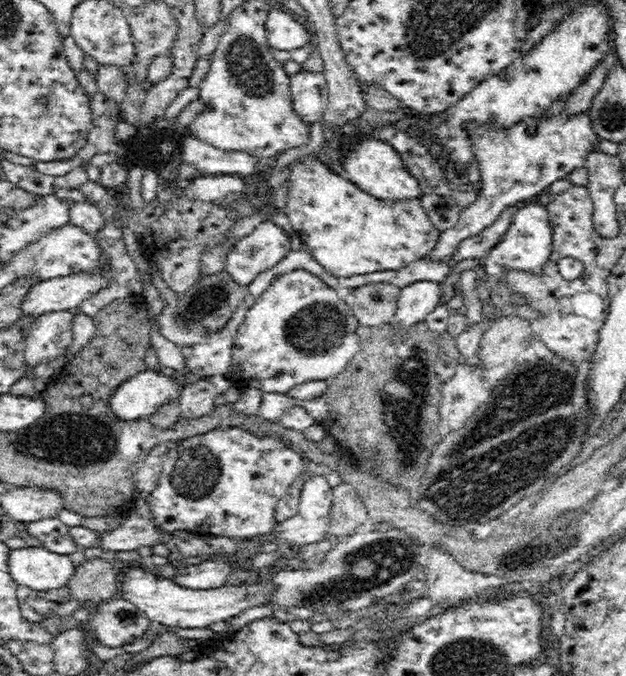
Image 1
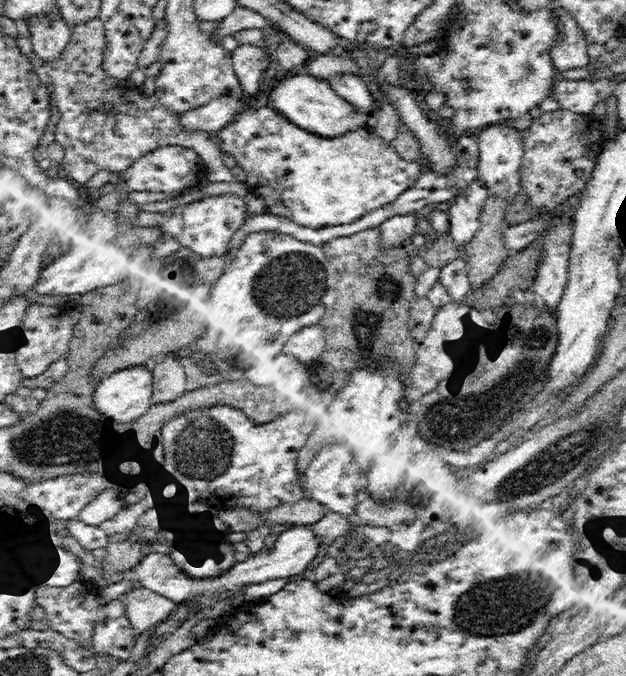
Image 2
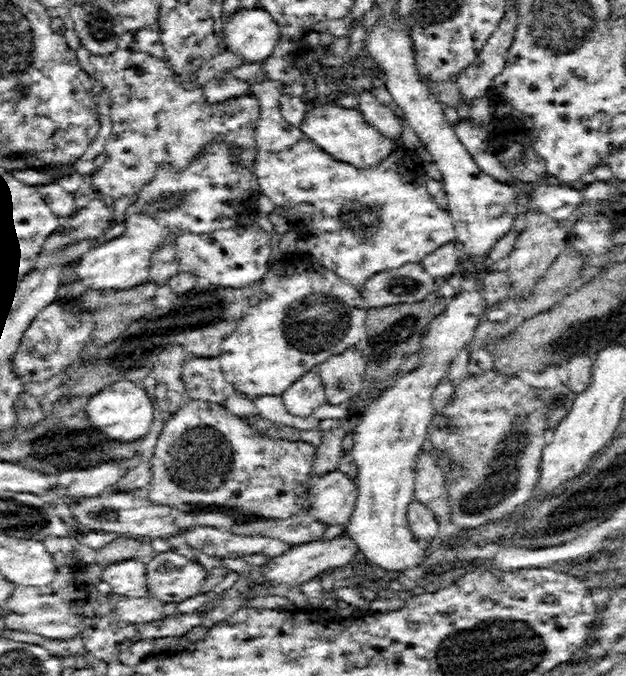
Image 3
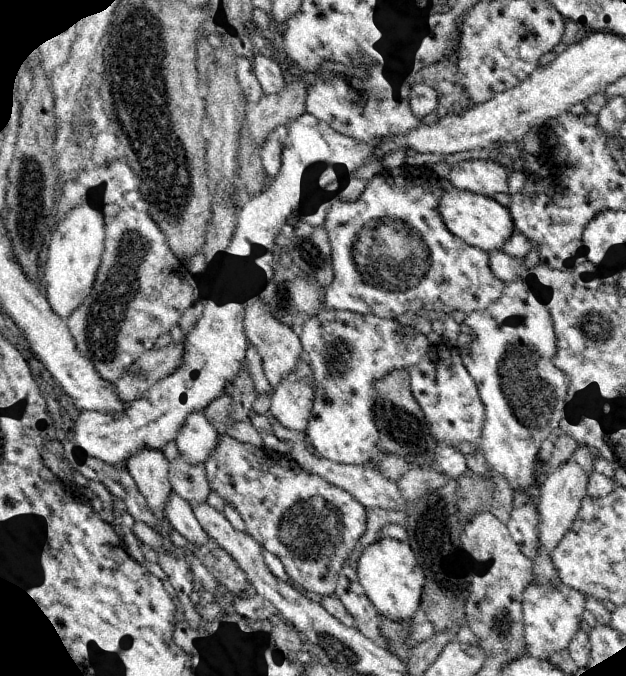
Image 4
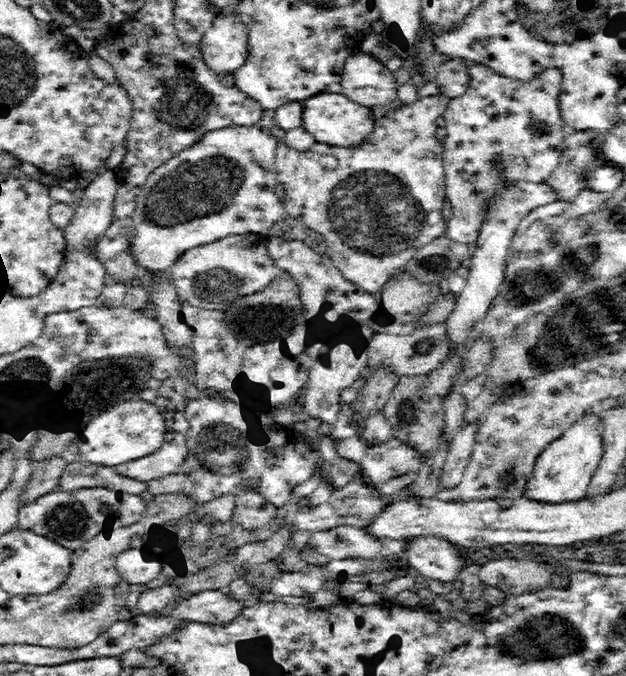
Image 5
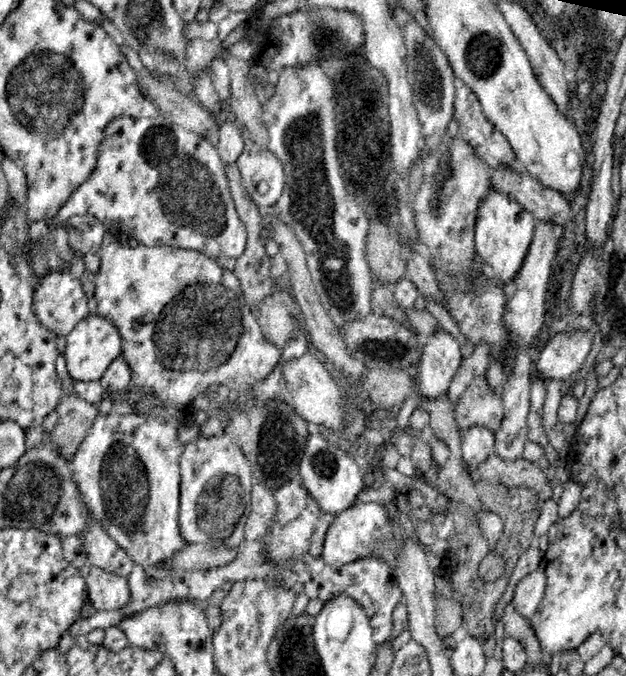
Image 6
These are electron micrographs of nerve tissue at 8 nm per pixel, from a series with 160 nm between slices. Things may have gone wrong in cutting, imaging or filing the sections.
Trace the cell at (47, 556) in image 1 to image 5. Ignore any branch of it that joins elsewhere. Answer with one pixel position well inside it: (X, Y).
(22, 562)

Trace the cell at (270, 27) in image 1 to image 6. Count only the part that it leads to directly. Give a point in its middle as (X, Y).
(3, 444)

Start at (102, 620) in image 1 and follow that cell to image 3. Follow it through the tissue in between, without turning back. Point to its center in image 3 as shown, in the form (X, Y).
(144, 609)

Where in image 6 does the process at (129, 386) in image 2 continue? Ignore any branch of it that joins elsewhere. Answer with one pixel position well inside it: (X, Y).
(341, 633)

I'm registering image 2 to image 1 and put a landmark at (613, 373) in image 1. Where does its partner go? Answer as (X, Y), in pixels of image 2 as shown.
(593, 292)

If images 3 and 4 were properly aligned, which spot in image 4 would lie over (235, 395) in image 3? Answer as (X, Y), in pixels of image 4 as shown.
(331, 463)

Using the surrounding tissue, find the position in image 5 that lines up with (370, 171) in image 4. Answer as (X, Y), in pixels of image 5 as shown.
(451, 172)

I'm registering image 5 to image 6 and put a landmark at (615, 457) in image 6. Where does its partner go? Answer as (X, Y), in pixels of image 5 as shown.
(363, 648)

